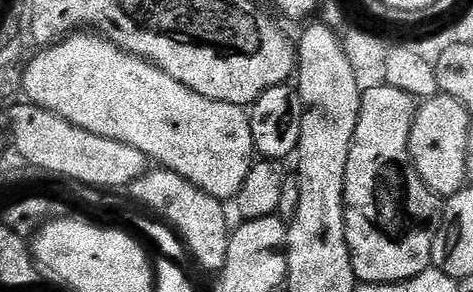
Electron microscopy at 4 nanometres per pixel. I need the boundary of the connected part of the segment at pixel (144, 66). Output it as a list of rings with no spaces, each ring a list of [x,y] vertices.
[[[71,33],[65,39],[39,50],[26,65],[26,76],[22,78],[22,91],[29,102],[43,107],[45,111],[56,113],[64,121],[68,121],[80,129],[88,129],[88,133],[96,133],[100,137],[108,137],[112,141],[132,145],[132,149],[140,149],[140,153],[144,153],[147,160],[154,162],[155,159],[158,162],[155,164],[159,168],[180,173],[180,177],[192,181],[192,185],[196,185],[204,193],[223,201],[237,200],[240,185],[244,185],[244,177],[248,177],[250,167],[256,161],[250,116],[243,108],[228,105],[224,101],[212,101],[208,97],[200,97],[200,93],[188,89],[188,85],[180,85],[180,81],[176,81],[176,77],[168,77],[168,73],[164,73],[147,59],[142,59],[131,51],[125,51],[124,48],[116,46],[115,43],[111,43],[109,39],[97,33]]]

